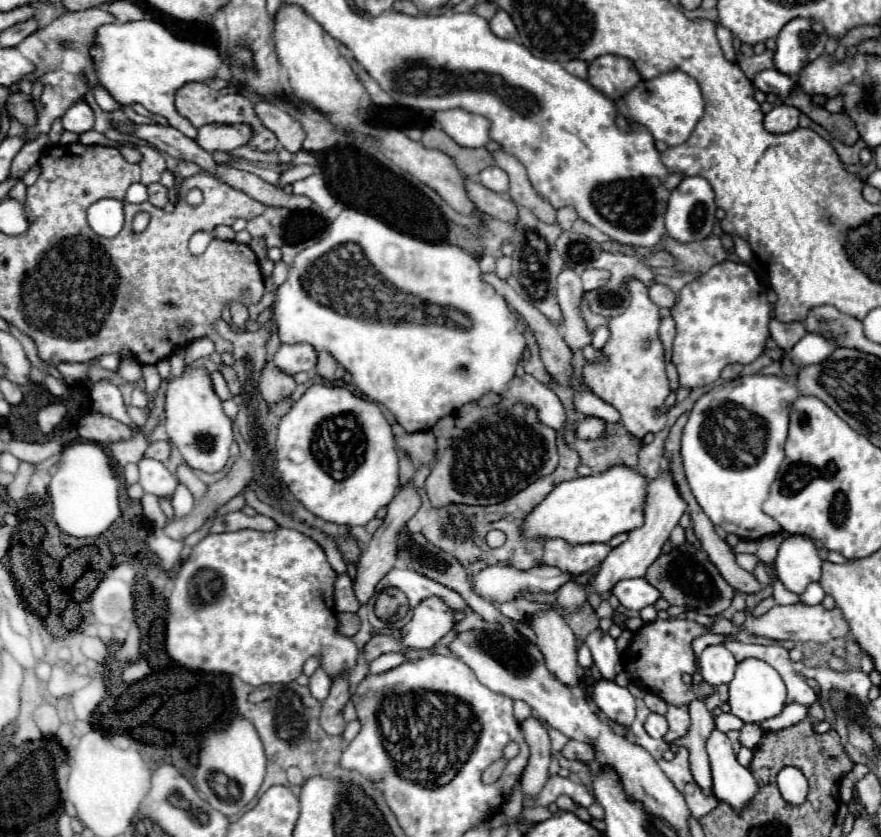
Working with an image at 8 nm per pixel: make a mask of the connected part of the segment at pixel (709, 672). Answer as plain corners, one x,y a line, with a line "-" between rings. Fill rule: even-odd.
724,644
706,646
704,652
698,656
698,670
702,678
712,686
728,684
734,676
734,668
736,668
736,660
732,652
726,650

